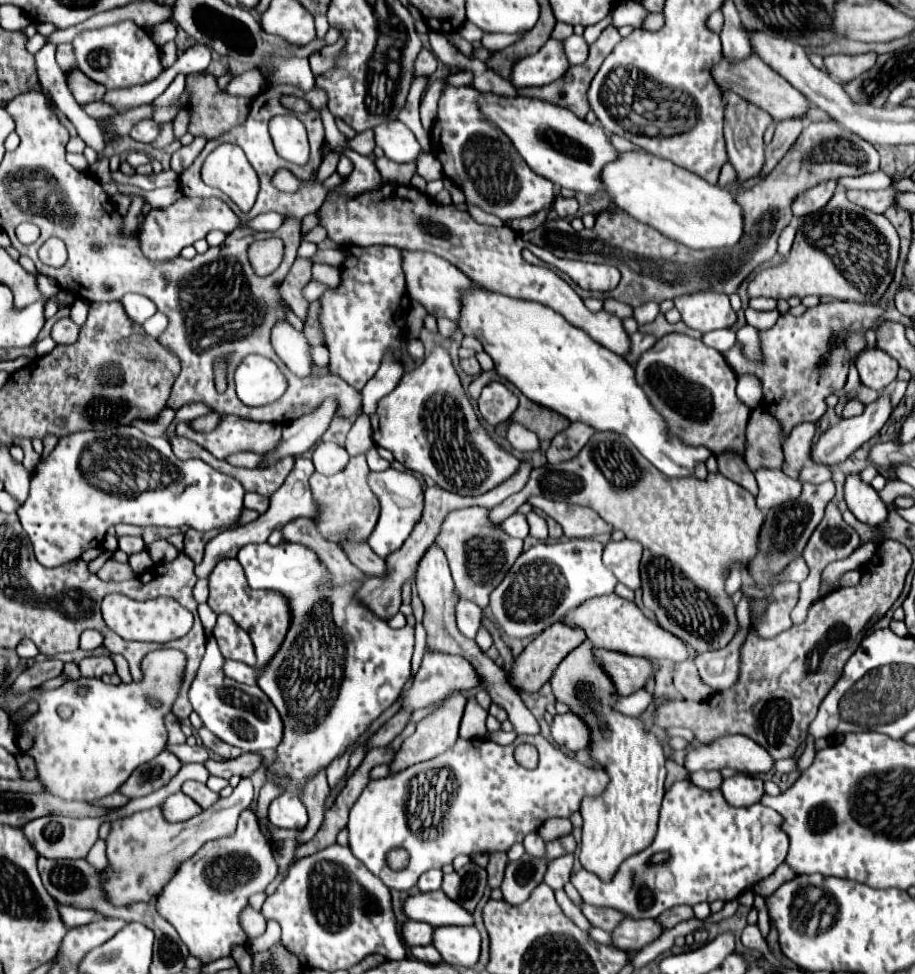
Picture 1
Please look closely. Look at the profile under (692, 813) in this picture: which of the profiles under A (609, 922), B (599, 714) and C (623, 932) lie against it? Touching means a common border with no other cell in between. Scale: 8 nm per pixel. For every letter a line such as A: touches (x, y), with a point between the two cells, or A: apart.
A: touches (606, 907)
B: touches (633, 854)
C: touches (641, 918)

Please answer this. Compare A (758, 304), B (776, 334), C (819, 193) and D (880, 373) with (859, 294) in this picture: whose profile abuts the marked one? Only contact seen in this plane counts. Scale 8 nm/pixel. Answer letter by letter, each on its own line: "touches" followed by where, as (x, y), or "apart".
A: touches (764, 296)
B: touches (852, 301)
C: touches (826, 203)
D: apart

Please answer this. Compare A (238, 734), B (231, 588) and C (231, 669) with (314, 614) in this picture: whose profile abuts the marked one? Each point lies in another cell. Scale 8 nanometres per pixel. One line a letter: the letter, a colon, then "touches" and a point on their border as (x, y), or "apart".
A: touches (276, 710)
B: touches (274, 590)
C: touches (257, 677)

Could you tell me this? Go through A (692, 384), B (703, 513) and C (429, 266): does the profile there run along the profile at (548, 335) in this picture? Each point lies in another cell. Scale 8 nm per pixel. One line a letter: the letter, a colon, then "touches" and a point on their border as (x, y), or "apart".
A: touches (663, 418)
B: touches (637, 449)
C: touches (460, 300)

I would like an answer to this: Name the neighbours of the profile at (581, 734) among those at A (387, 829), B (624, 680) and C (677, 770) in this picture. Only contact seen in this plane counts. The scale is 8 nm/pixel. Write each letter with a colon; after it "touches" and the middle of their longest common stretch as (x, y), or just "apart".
A: touches (562, 749)
B: apart
C: apart

